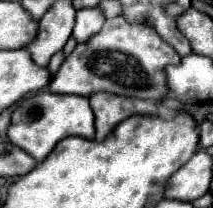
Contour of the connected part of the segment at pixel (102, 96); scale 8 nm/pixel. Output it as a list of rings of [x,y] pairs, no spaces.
[[[95,93],[89,99],[91,109],[95,113],[95,129],[97,141],[103,141],[117,123],[133,115],[159,115],[157,105],[153,101],[135,99],[135,97],[121,97],[111,93]]]

